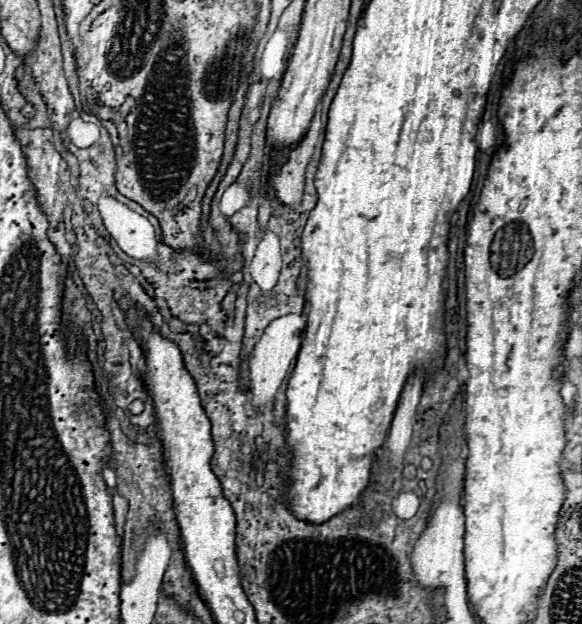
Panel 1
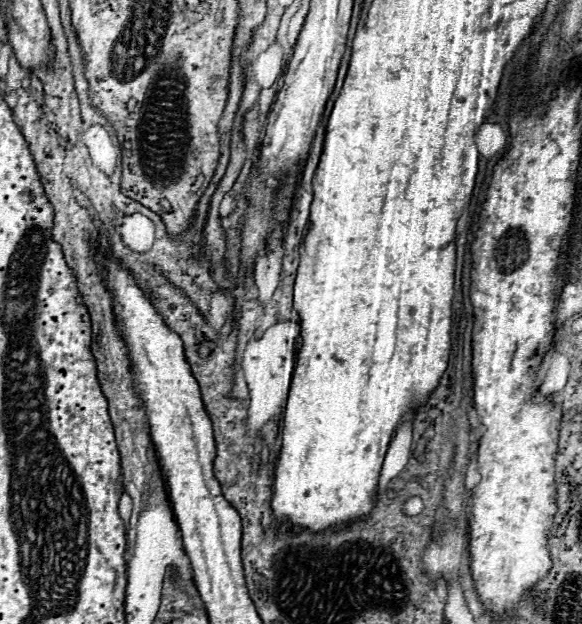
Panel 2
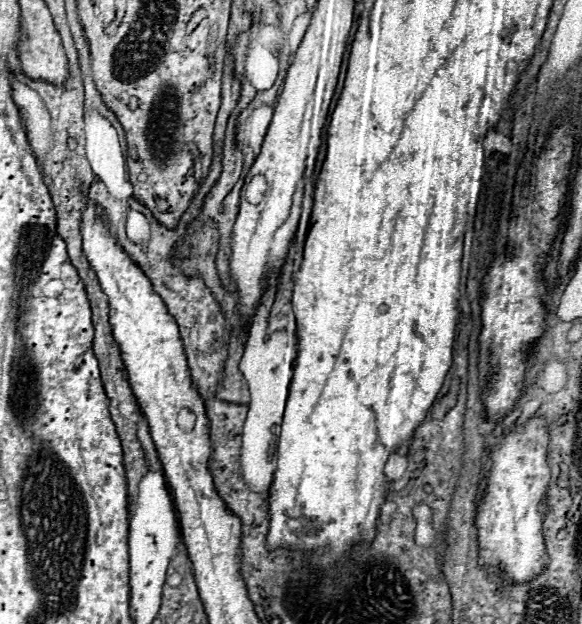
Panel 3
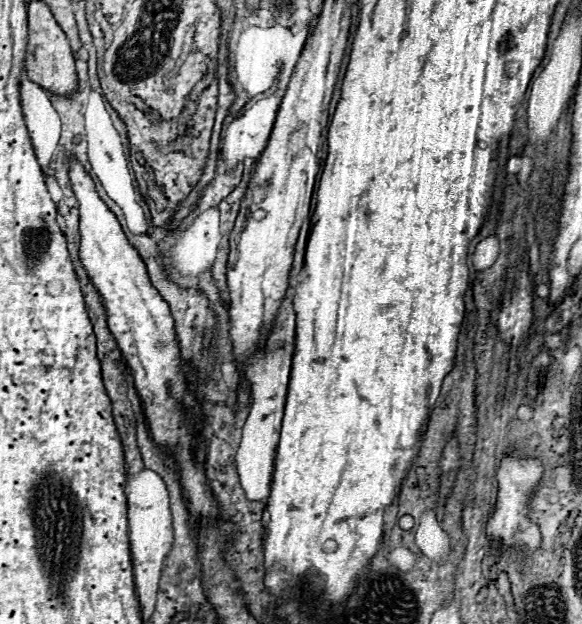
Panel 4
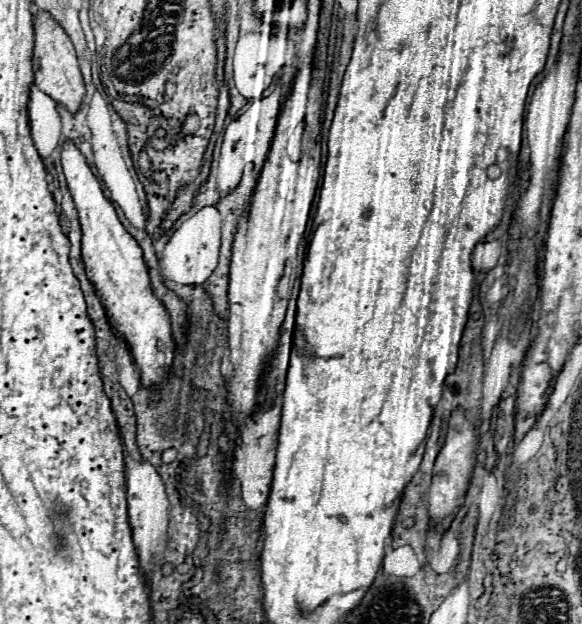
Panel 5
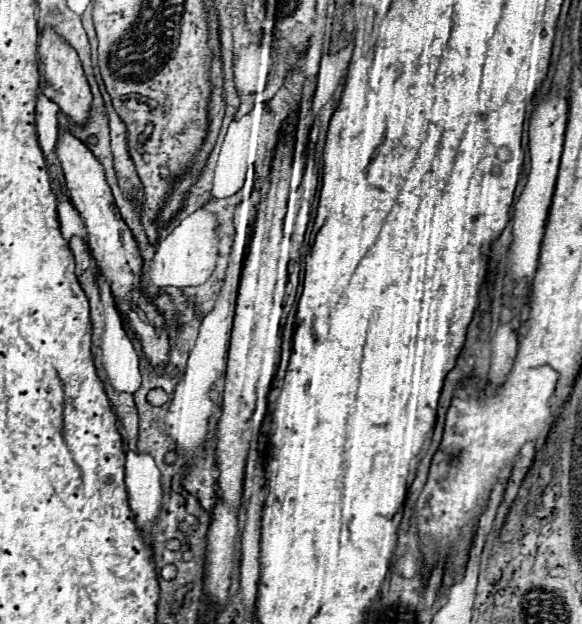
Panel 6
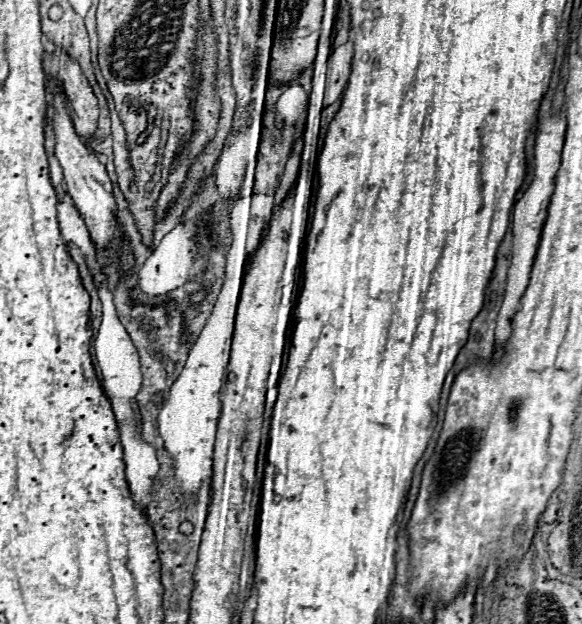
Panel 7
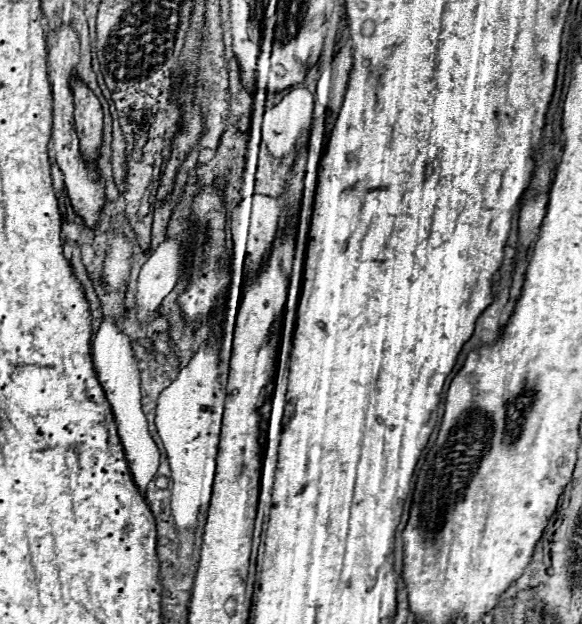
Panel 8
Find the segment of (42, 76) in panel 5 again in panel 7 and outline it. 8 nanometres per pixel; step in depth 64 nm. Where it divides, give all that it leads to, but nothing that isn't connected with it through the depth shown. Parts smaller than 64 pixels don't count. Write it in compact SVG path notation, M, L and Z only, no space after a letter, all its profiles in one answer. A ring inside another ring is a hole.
M56 48L54 54L44 52L44 72L48 82L52 80L52 76L58 76L58 80L62 82L76 134L84 140L84 144L88 144L98 128L100 110L98 100L80 66L62 48Z

